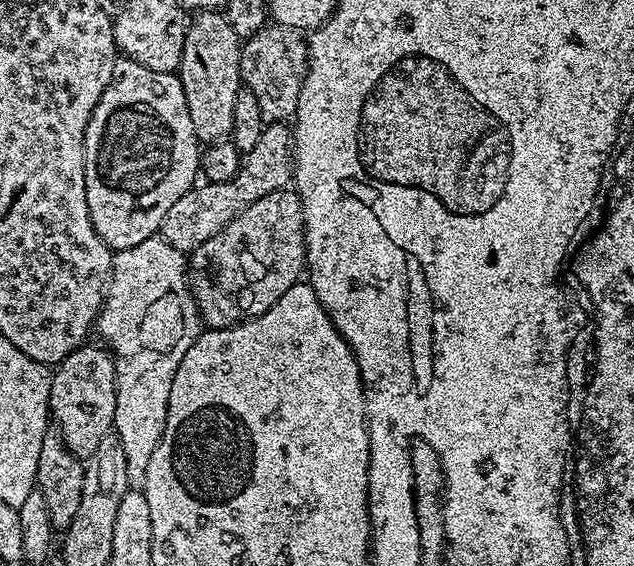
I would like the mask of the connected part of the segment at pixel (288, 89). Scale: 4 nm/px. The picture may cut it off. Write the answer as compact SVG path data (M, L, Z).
M267 23L242 42L239 76L242 84L257 95L264 122L287 123L294 118L306 74L307 41L300 30Z

